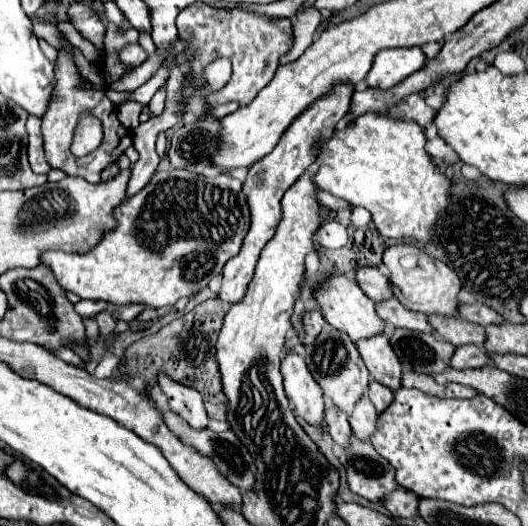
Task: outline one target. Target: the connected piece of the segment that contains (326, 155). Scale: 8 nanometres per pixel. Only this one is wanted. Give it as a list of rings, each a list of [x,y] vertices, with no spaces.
[[[364,113],[346,127],[336,127],[330,139],[318,145],[318,169],[314,183],[348,201],[352,207],[366,207],[378,231],[388,239],[414,237],[430,241],[436,219],[450,205],[450,179],[436,171],[424,149],[426,137],[414,121],[398,121],[386,113]]]

